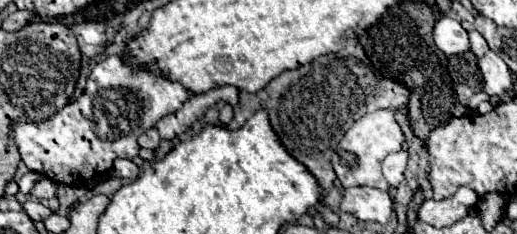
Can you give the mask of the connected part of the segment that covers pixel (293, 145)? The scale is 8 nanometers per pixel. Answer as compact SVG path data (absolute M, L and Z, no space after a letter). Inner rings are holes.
M352 37L338 53L328 53L298 69L282 71L282 75L274 77L258 93L240 91L240 103L236 105L234 119L228 123L228 127L238 129L246 123L246 119L250 119L254 111L258 111L260 107L266 109L282 145L292 157L308 167L308 171L328 193L336 181L330 155L348 127L364 113L386 107L400 109L408 103L408 99L410 91L406 91L406 85L378 75L370 59L366 59L358 39Z

